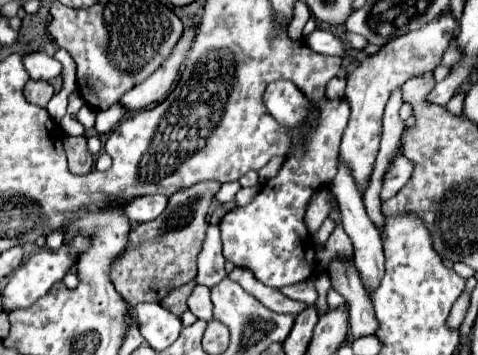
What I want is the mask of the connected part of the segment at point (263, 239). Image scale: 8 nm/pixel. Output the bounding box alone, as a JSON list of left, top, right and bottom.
[220,98,350,290]

